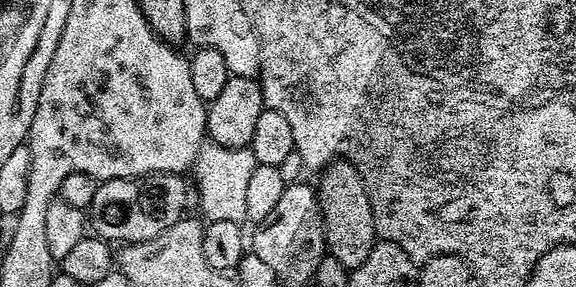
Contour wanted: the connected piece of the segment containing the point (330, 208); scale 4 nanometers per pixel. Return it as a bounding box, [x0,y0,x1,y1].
[318,158,378,270]

